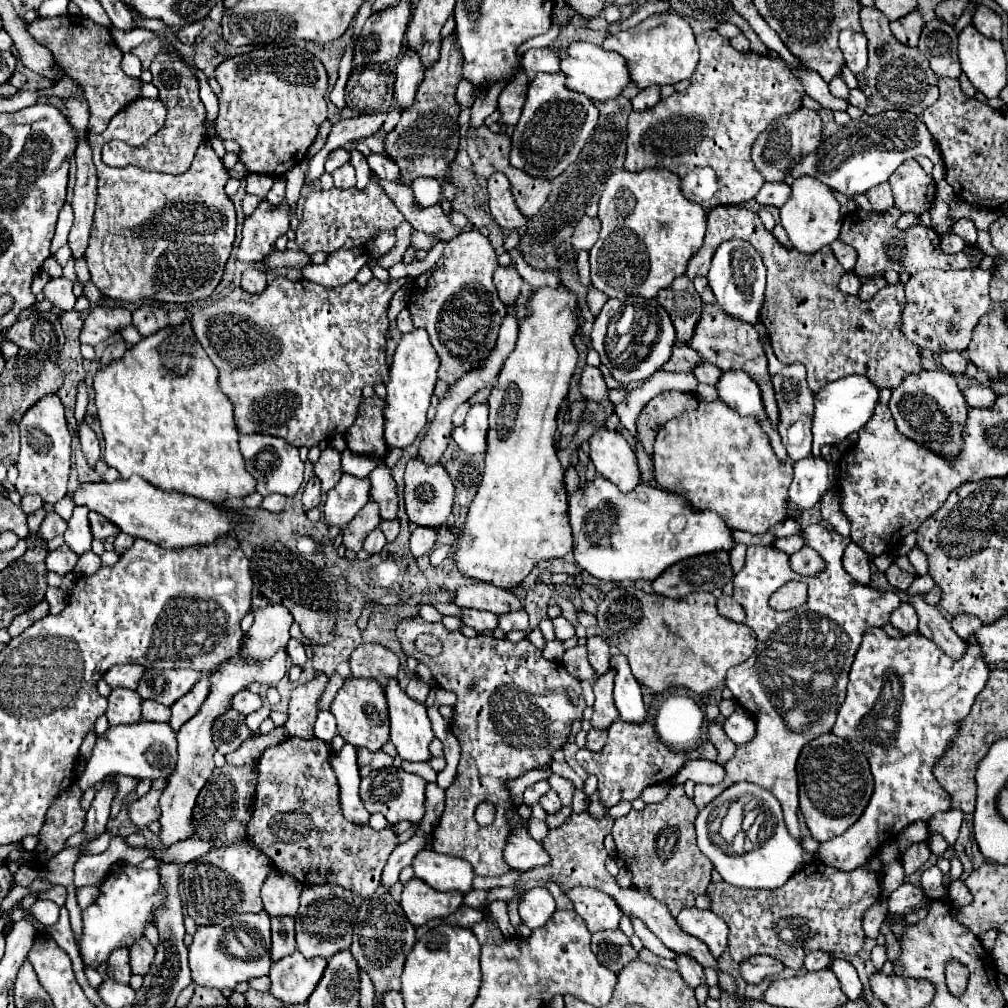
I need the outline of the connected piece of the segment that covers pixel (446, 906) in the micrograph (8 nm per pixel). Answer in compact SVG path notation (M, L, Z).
M414 876L404 884L400 906L406 918L418 928L432 918L444 918L456 912L462 906L462 898L460 892L438 892Z

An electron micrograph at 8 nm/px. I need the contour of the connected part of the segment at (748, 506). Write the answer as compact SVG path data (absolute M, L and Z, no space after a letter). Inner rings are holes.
M722 400L700 402L698 410L684 412L668 420L656 436L654 444L654 478L658 488L678 494L688 500L694 510L714 510L722 514L730 528L752 534L762 534L776 522L794 514L788 506L788 486L792 482L792 464L778 462L766 432L758 426L758 420L736 414Z

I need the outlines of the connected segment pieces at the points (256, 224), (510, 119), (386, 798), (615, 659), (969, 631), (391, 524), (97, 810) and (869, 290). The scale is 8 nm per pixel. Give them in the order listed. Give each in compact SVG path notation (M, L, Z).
M266 200L244 220L242 240L238 246L240 262L260 262L274 250L278 236L284 236L290 228L290 208L284 202L274 208Z
M520 70L520 74L510 80L510 84L502 90L502 94L498 98L498 110L500 110L498 122L502 126L514 126L518 122L520 110L526 100L526 90L528 90L528 78Z
M384 768L384 770L372 770L366 778L360 782L360 798L370 814L380 812L388 820L388 824L398 824L402 820L408 820L412 824L418 824L424 816L424 778L404 772L402 768Z
M612 654L612 658L610 658L610 670L616 672L616 676L614 676L614 704L616 704L618 712L620 712L620 718L626 720L626 722L642 722L644 714L646 714L644 712L644 702L642 702L642 692L640 692L638 680L630 672L626 656Z
M960 614L952 618L952 630L962 638L962 640L970 640L974 636L974 632L982 626L982 622L978 622L978 618L974 618L972 614Z
M382 520L378 528L384 532L386 540L388 540L388 542L392 542L392 540L398 536L398 530L400 530L400 522L398 522L398 520Z
M110 776L110 784L108 786L102 786L98 792L96 792L96 798L86 814L86 826L84 826L84 832L88 836L94 836L94 834L102 834L106 830L106 824L108 824L108 814L110 814L110 804L112 804L112 798L116 796L116 782L114 782L114 776Z
M876 276L876 278L868 278L868 280L864 280L864 284L862 284L862 290L860 290L860 294L858 294L858 298L862 298L862 300L870 300L882 286L886 286L886 280L882 278L882 276Z

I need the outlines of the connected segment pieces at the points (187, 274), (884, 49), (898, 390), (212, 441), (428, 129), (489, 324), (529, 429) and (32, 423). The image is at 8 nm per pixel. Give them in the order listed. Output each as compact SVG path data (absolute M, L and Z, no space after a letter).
M160 98L138 100L120 110L108 124L102 134L90 134L90 146L94 152L94 164L98 168L98 198L94 212L94 226L90 230L90 244L84 254L88 262L88 270L92 274L92 282L98 290L114 300L140 302L140 300L156 300L156 302L192 302L208 298L224 274L224 264L230 256L236 228L236 212L230 198L224 194L224 186L228 182L228 170L222 160L212 150L210 142L200 144L190 170L180 176L146 172L138 166L112 168L106 166L100 158L100 150L110 140L122 140L128 146L142 146L146 140L156 134L166 120L166 108Z
M876 8L860 10L862 34L868 40L868 66L856 76L858 88L866 94L866 114L874 116L886 110L906 110L920 116L938 98L938 78L930 70L926 56L918 48L900 44L888 26L888 18Z
M922 370L918 374L906 376L896 388L892 388L892 396L888 408L894 416L896 428L910 440L938 452L940 456L954 460L960 444L962 444L962 430L966 422L968 404L962 392L956 386L956 380L950 372L928 372Z
M190 322L166 326L142 338L136 346L126 350L122 358L112 360L106 368L96 372L94 390L106 442L104 460L108 466L116 468L122 478L138 474L156 488L164 490L164 486L170 486L170 490L214 504L228 498L244 498L256 490L254 478L246 472L244 458L238 450L232 402L218 390L218 368L200 346Z
M452 32L448 38L444 38L440 46L440 58L434 66L426 68L424 80L416 90L414 106L410 110L404 110L398 124L392 132L384 138L384 154L392 158L400 168L400 184L410 186L416 178L434 178L440 180L442 198L452 202L456 196L456 186L452 182L446 182L452 174L450 164L456 158L456 152L460 148L460 126L458 126L458 114L460 106L456 102L456 86L462 80L462 52L458 50L456 34Z
M470 230L450 240L432 270L416 276L410 284L408 310L412 324L428 332L440 358L438 378L448 384L476 368L494 348L500 322L506 316L506 306L492 282L496 268L498 260L490 240L478 230Z
M538 288L526 300L532 308L532 316L520 320L520 334L514 352L504 362L498 374L498 384L492 388L488 398L488 436L484 454L482 482L478 484L476 496L466 514L464 532L458 536L458 548L452 556L456 568L474 580L494 584L498 588L518 586L530 570L542 560L562 558L572 550L572 530L568 524L568 494L564 488L564 470L556 456L554 432L556 414L568 394L572 374L576 370L578 352L572 338L578 330L574 308L578 306L576 296L566 288Z
M50 394L38 400L22 420L18 422L20 428L20 454L16 460L18 480L16 490L24 494L38 494L44 502L58 502L66 496L68 472L70 472L70 432L64 418L64 406L56 394Z

